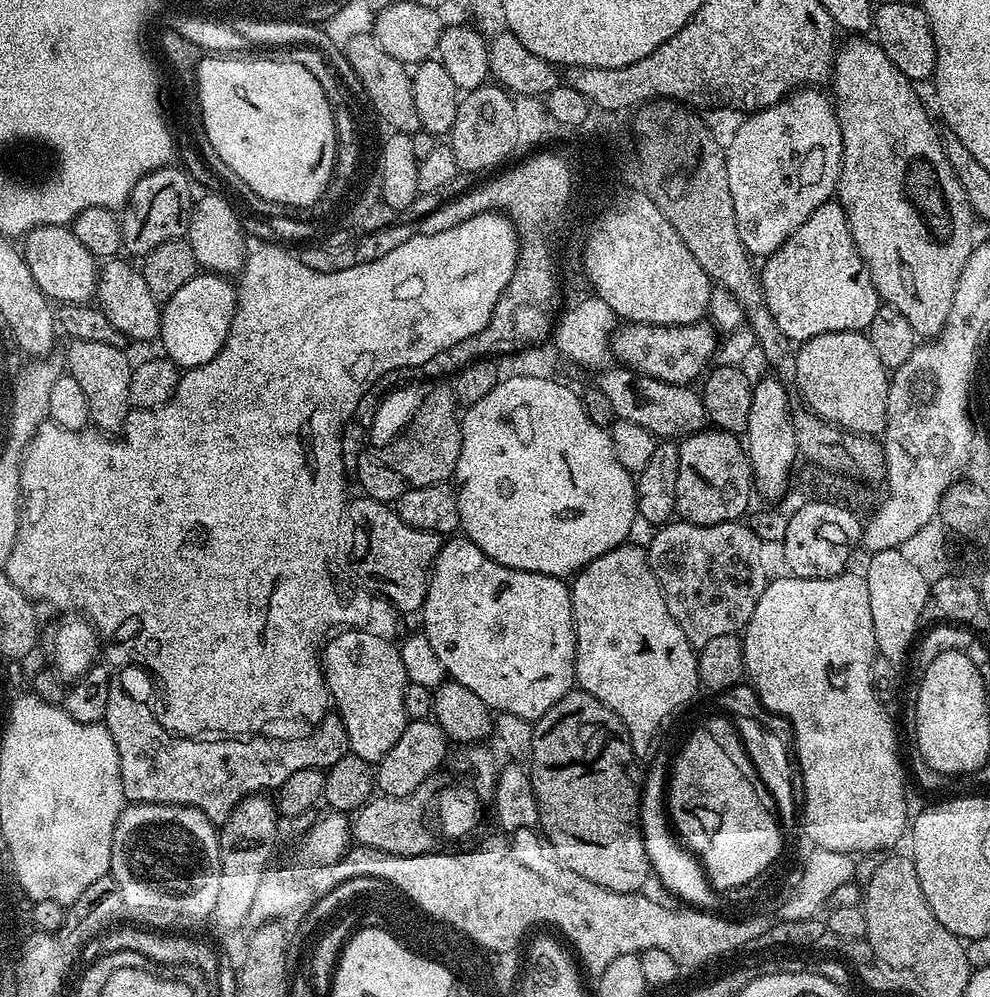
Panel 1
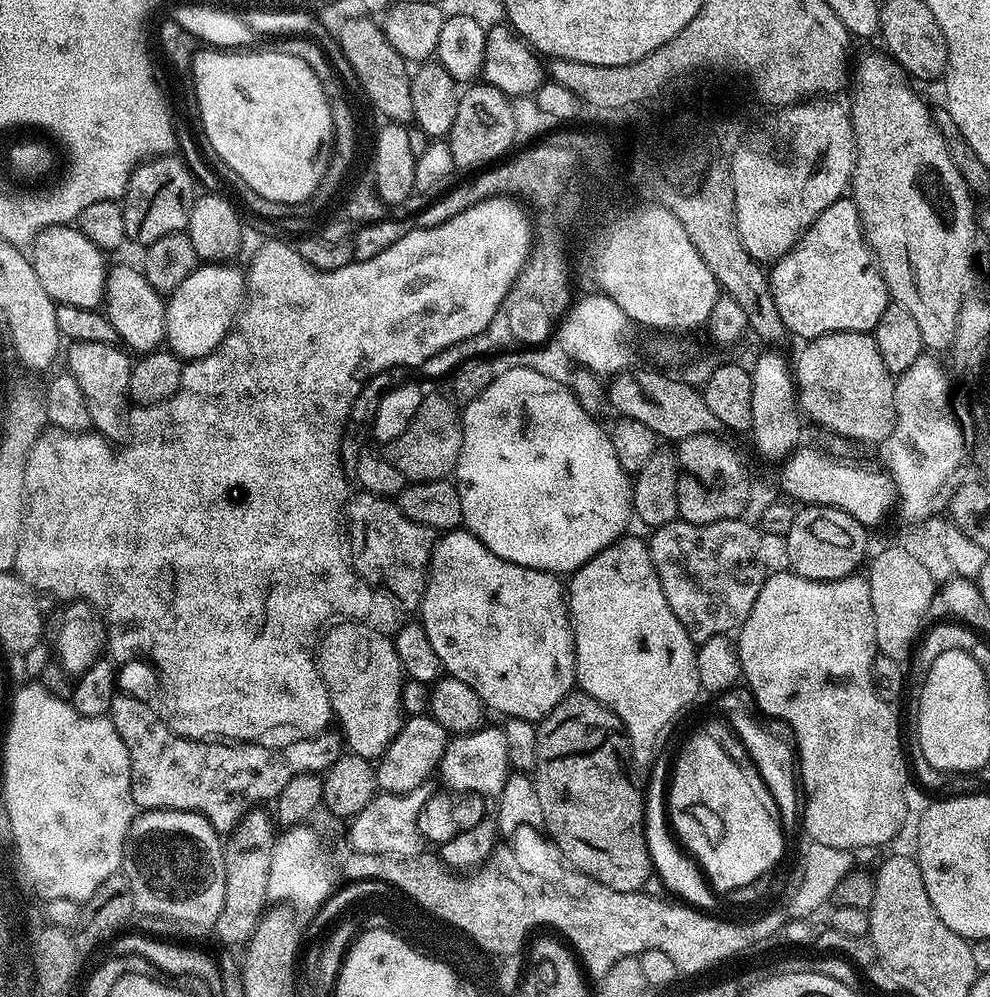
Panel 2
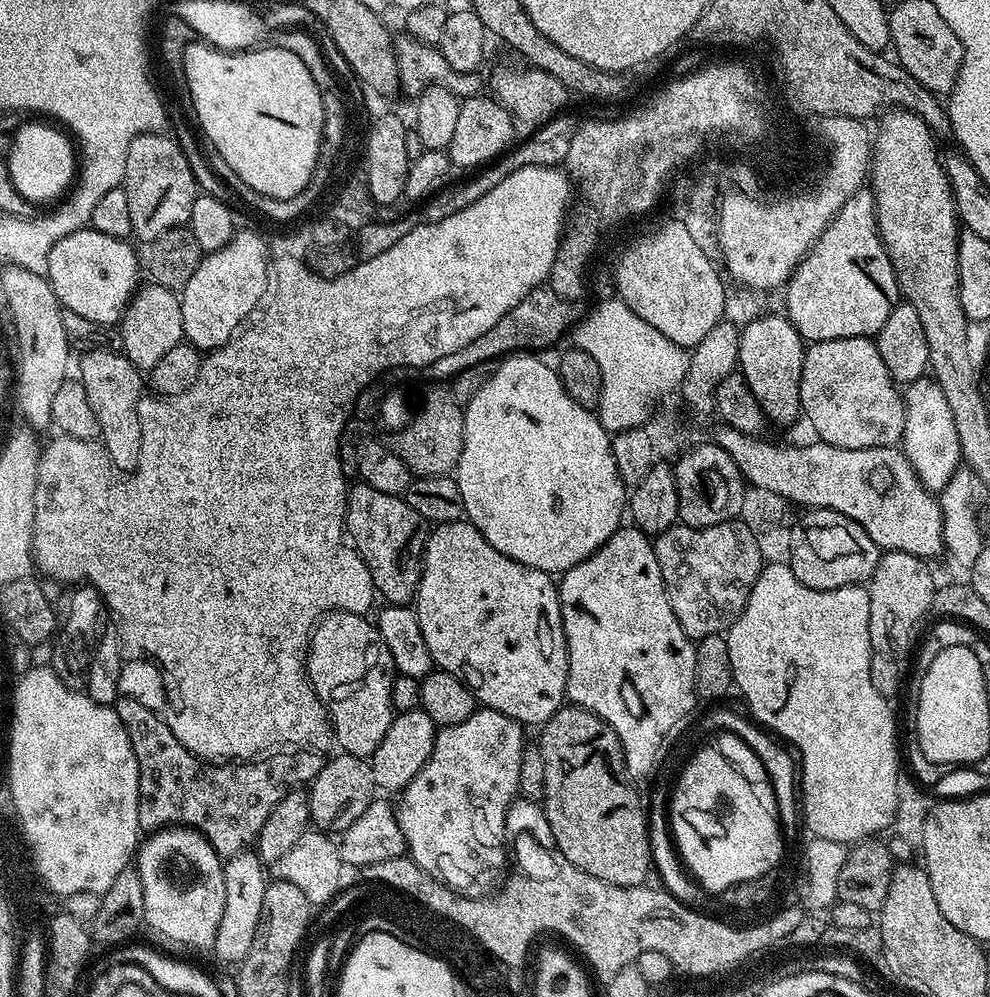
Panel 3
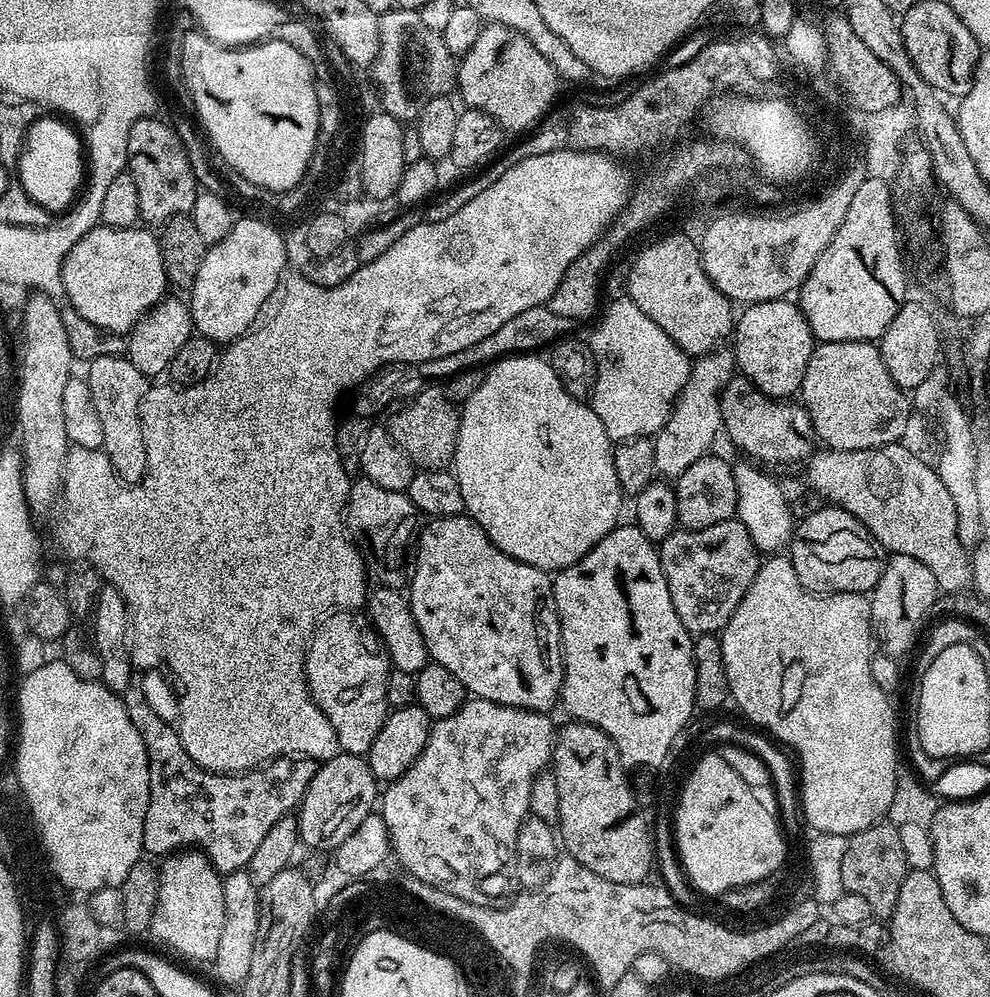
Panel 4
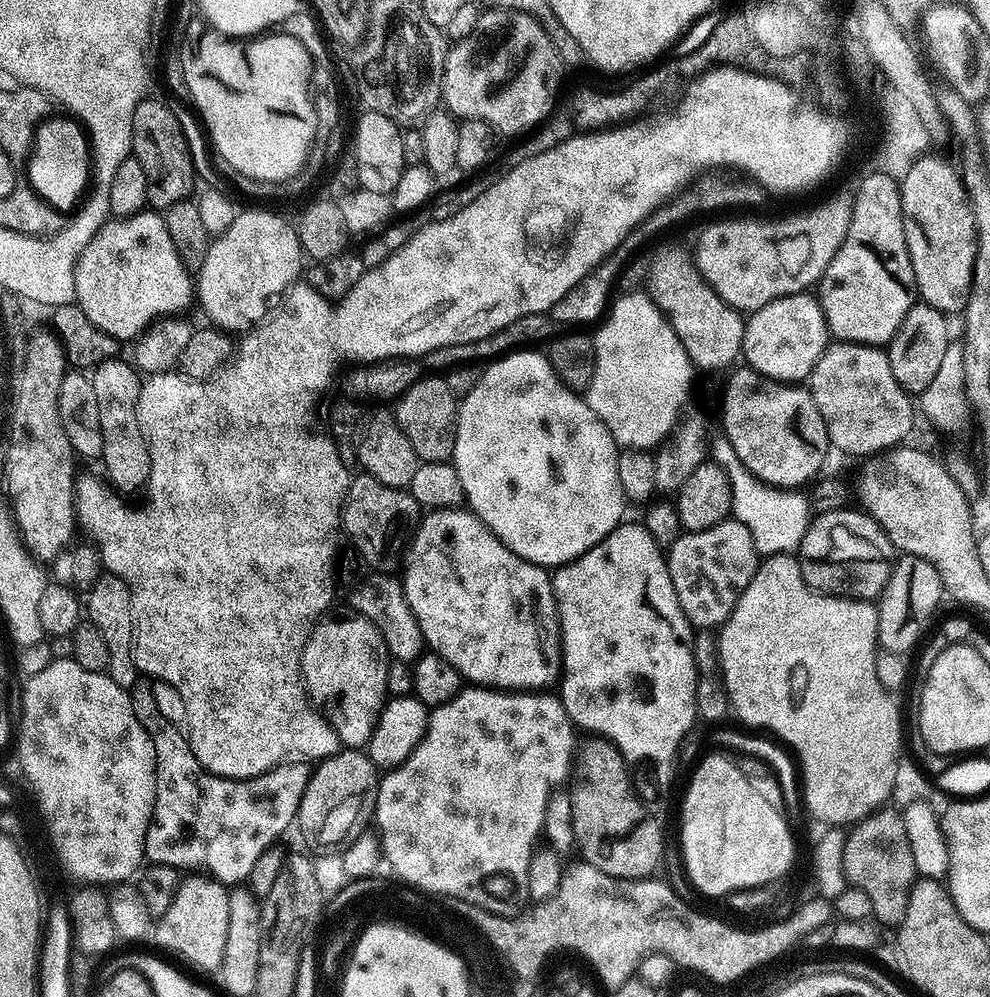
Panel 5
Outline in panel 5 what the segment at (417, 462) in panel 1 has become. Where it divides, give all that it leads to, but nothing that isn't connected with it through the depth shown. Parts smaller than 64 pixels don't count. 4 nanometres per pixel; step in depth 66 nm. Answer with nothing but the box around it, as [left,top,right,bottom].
[394,374,458,462]

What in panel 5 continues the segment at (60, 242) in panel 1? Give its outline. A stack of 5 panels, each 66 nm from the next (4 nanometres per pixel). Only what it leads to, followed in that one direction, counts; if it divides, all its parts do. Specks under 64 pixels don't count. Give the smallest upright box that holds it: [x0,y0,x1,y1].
[74,210,194,342]

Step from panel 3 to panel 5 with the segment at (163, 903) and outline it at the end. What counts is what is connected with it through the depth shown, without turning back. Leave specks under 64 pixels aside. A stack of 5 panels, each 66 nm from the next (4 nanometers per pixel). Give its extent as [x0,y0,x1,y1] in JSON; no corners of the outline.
[154,874,230,973]

